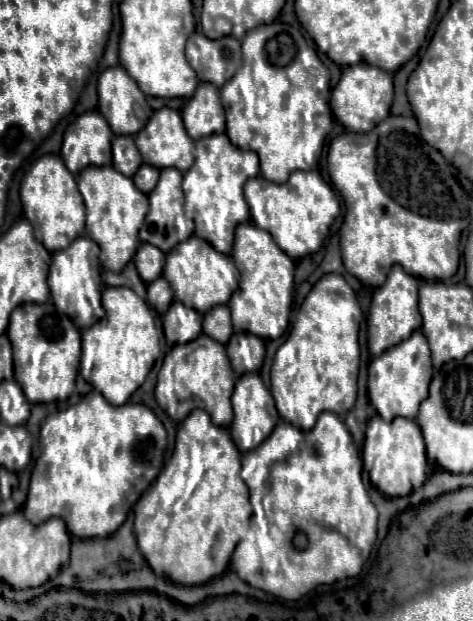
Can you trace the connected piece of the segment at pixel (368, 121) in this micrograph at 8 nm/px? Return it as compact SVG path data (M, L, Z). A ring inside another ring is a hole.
M356 64L356 66L346 66L342 70L342 78L332 90L330 98L330 108L336 116L336 120L346 126L348 130L354 132L368 132L368 128L374 128L380 120L384 120L390 114L390 104L392 104L392 74L384 72L376 66L370 64Z

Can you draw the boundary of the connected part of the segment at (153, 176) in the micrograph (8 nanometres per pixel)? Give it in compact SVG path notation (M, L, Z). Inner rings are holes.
M142 164L138 168L138 172L132 176L136 188L140 188L140 192L144 192L144 194L150 194L152 192L152 188L156 186L156 180L158 178L160 178L160 170L158 168L152 168L148 164Z

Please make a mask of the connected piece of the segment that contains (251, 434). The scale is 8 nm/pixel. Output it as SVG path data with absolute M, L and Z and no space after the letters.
M244 374L238 378L234 394L232 394L232 406L234 406L234 422L230 426L230 434L232 434L232 440L236 442L236 446L240 448L240 452L248 452L248 450L256 448L258 444L262 444L272 434L272 430L280 418L276 412L272 394L266 390L266 386L262 384L258 374Z

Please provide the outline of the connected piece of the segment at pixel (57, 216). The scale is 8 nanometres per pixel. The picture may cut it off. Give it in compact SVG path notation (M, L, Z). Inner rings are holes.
M42 156L30 168L20 186L20 198L24 204L24 214L34 226L36 238L46 246L48 252L66 248L84 232L84 200L76 188L74 176L68 172L68 168L64 168L64 160L60 160L60 156Z

